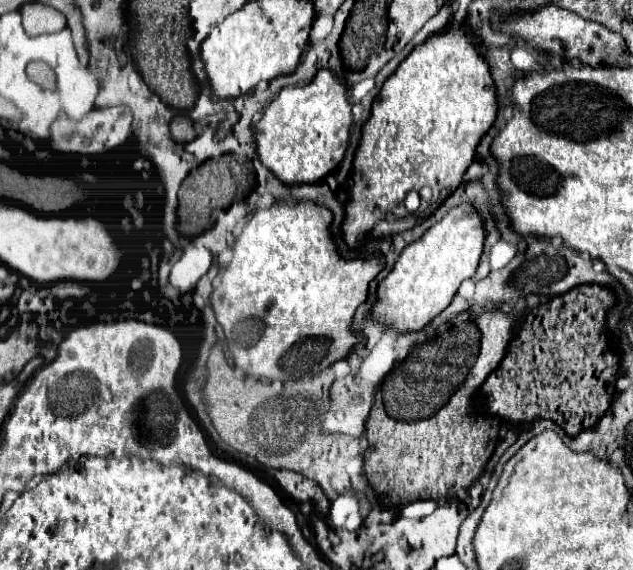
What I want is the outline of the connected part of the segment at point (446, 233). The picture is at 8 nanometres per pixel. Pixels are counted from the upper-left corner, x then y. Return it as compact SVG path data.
M471 205L451 209L451 213L433 225L419 241L403 249L391 273L379 283L377 301L369 313L369 319L401 335L425 329L449 307L461 281L475 275L483 253L483 241L483 223Z

